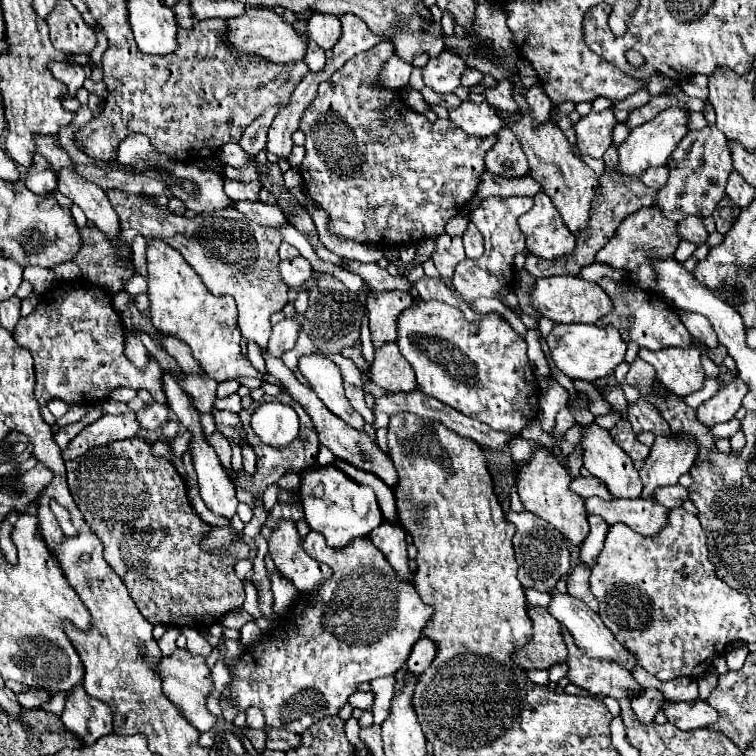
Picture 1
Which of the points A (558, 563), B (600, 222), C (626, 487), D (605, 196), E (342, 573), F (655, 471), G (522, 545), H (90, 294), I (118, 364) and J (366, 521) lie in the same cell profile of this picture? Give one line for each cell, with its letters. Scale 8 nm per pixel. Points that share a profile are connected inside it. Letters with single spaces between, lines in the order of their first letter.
A G
B D
C
E
F
H I
J

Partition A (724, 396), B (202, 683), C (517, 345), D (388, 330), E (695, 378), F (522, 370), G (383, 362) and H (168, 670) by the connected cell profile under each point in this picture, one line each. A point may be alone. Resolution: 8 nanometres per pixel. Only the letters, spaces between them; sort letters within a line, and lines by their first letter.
A
B H
C F
D
E
G

